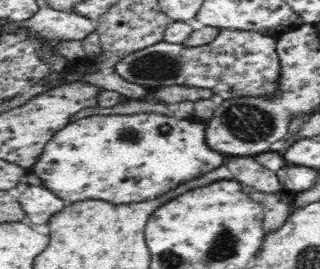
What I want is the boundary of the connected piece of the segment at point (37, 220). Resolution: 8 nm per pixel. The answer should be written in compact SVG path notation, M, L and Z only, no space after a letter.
M18 183L16 188L21 191L17 200L34 224L47 224L50 218L67 205L65 201L44 186Z

